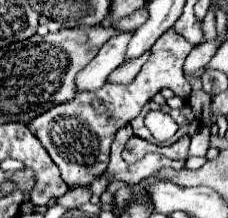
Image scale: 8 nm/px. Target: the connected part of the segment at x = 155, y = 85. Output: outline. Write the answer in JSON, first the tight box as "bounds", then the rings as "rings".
{"bounds":[30,29,192,187],"rings":[[[174,29],[166,31],[154,45],[150,59],[144,63],[136,79],[128,85],[114,85],[106,83],[102,89],[94,93],[78,93],[72,101],[64,105],[56,105],[50,111],[38,115],[34,121],[30,121],[30,131],[40,139],[40,143],[50,153],[52,161],[60,167],[62,179],[68,183],[68,187],[90,185],[106,171],[108,157],[110,157],[110,145],[114,141],[114,135],[120,127],[128,125],[132,119],[138,117],[140,109],[164,87],[172,89],[174,95],[188,99],[190,97],[190,83],[184,77],[182,65],[186,55],[190,53],[192,45],[184,41]]]}

